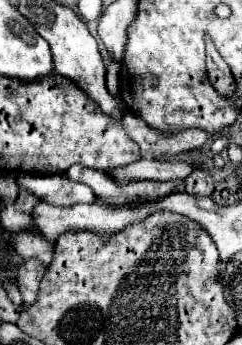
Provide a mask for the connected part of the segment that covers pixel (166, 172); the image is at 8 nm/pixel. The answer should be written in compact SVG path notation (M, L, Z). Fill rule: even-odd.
M139 160L123 168L109 170L109 174L125 184L129 180L185 180L199 164L189 162L161 162L161 160Z

